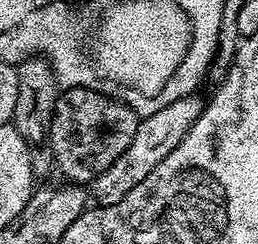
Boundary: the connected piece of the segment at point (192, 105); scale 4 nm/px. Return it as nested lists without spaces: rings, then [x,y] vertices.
[[[190,95],[179,98],[175,102],[161,107],[160,110],[148,112],[140,120],[128,149],[111,167],[107,167],[105,171],[101,171],[94,177],[94,200],[96,197],[99,205],[121,203],[121,199],[125,199],[125,195],[129,195],[129,191],[133,191],[133,187],[137,187],[137,183],[141,183],[141,179],[145,179],[145,175],[149,175],[149,171],[153,171],[153,167],[157,167],[157,163],[161,163],[161,159],[165,159],[165,155],[169,155],[169,151],[173,151],[173,147],[177,147],[177,143],[181,143],[181,139],[185,139],[185,135],[191,130],[193,123],[202,115],[204,104],[204,98],[199,98],[199,95]]]

